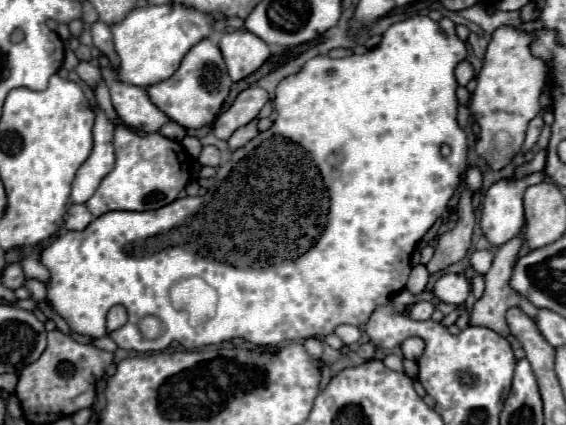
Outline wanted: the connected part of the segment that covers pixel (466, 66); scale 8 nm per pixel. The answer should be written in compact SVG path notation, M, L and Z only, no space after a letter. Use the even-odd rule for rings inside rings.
M462 60L456 66L456 78L458 78L458 84L460 86L466 86L474 78L474 68L472 68L472 64L468 60Z

